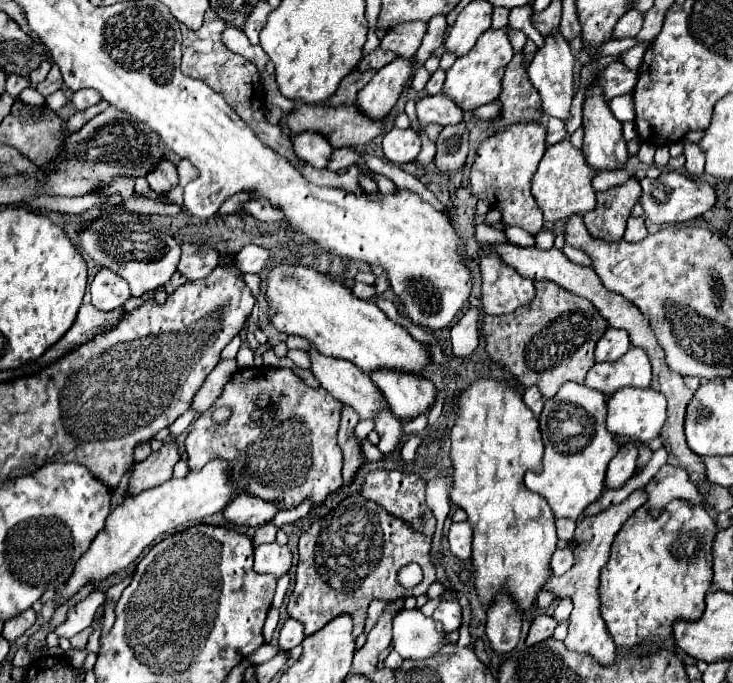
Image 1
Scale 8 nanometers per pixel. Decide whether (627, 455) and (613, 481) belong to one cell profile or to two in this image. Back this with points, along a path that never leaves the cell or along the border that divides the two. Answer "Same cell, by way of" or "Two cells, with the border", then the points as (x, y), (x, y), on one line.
Same cell, by way of (624, 475)

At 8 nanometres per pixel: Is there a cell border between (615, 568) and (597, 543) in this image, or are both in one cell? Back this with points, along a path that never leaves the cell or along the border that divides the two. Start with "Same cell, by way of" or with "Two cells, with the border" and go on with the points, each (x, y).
Two cells, with the border (604, 622), (600, 615), (600, 600), (598, 597), (600, 573), (604, 565), (609, 561), (610, 549), (615, 536), (627, 521), (627, 518), (639, 508)

